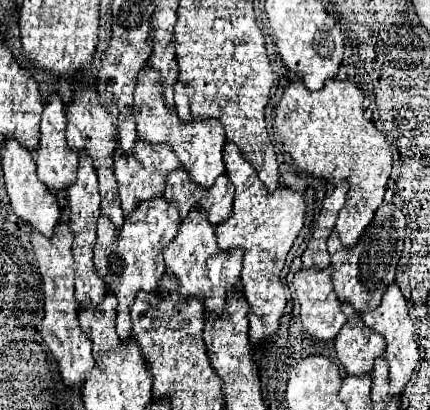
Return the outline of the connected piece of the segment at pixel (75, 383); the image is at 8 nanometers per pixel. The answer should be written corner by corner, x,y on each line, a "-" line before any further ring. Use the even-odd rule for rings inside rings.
59,223
51,239
45,239
41,233
33,231
31,243
39,269
43,271
43,289
45,289
45,317
43,317
41,335
47,347
51,349
53,357
57,359
63,383
67,387
79,387
85,383
87,373
93,369
95,359
91,357
91,341
85,337
77,321
79,305
73,297
73,281
75,281
75,259
71,253
73,233
67,223

